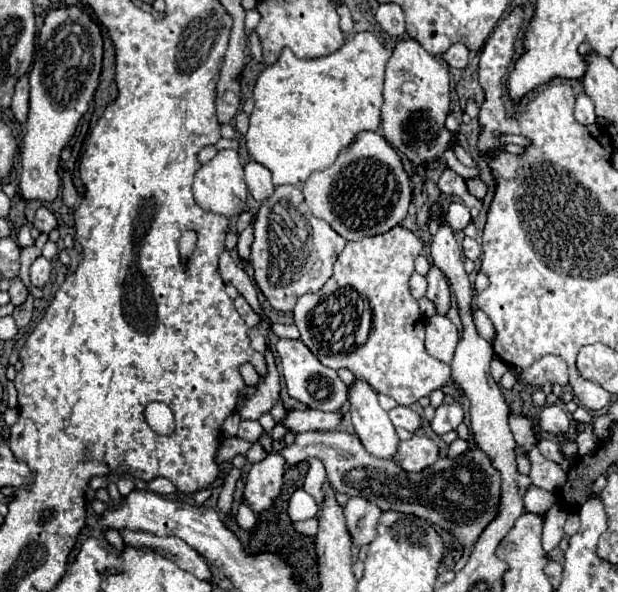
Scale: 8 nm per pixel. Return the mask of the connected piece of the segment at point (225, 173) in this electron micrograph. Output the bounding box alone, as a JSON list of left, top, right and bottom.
[192,149,248,217]

